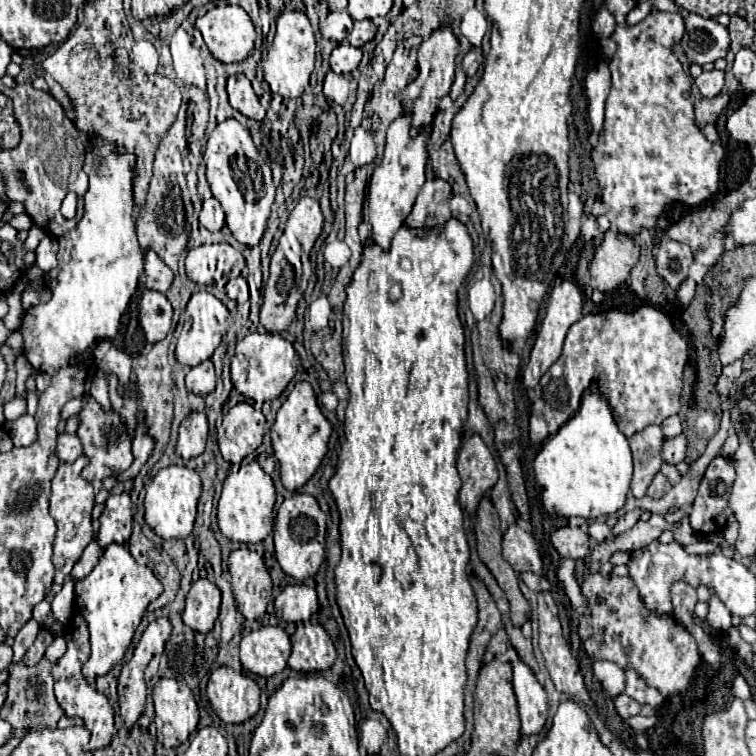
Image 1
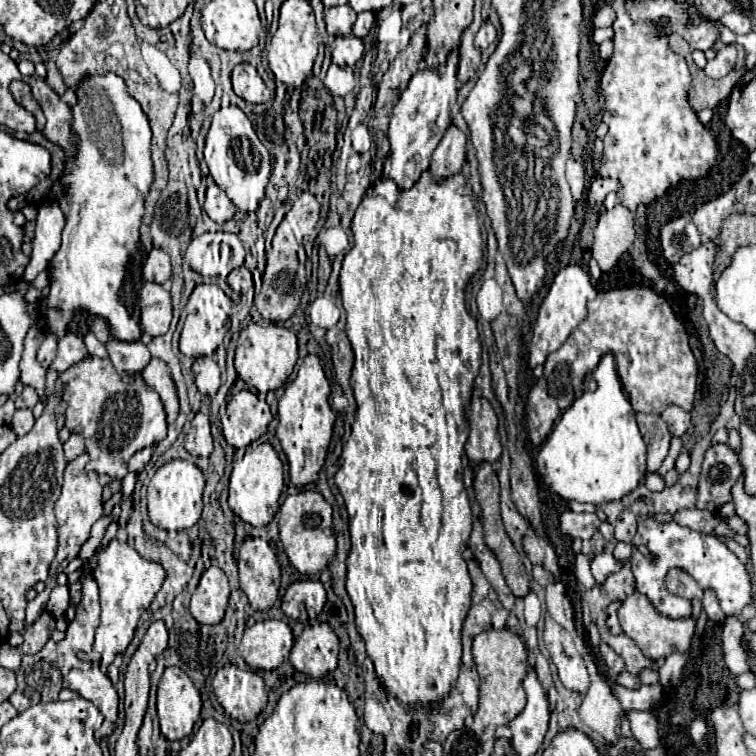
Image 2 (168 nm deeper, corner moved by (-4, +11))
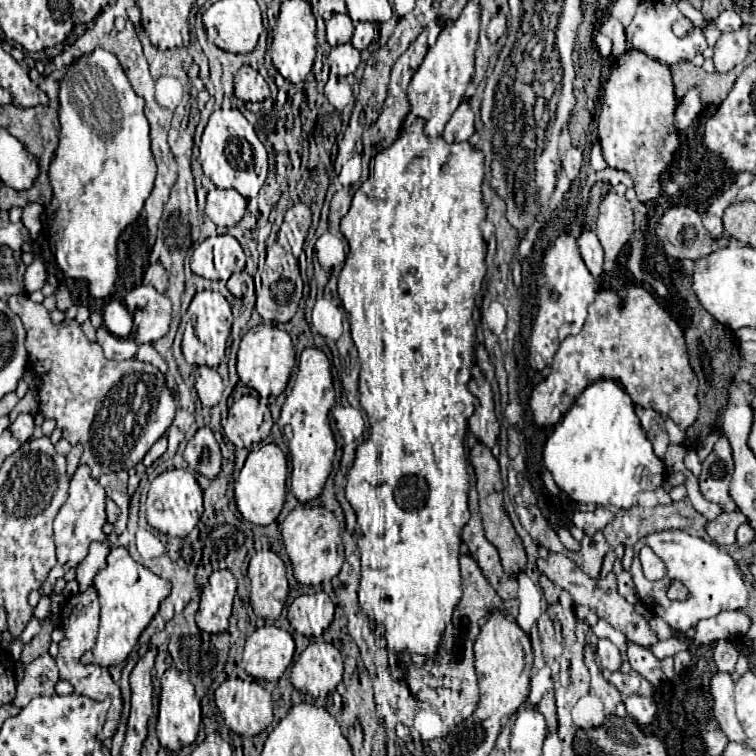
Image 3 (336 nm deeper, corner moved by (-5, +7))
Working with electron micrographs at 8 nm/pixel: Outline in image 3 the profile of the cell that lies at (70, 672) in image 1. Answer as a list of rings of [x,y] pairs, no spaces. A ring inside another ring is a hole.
[[[93,586],[85,592],[79,592],[75,596],[71,596],[63,610],[61,610],[61,628],[65,632],[65,638],[59,642],[59,654],[57,654],[57,668],[59,668],[59,676],[67,682],[71,682],[71,686],[75,688],[77,694],[83,694],[83,696],[89,696],[93,700],[105,700],[105,698],[111,698],[111,706],[109,706],[109,712],[107,712],[107,722],[101,730],[101,738],[107,740],[115,734],[121,719],[121,691],[119,686],[113,682],[111,674],[107,667],[101,667],[96,664],[90,664],[85,666],[81,662],[81,656],[93,648],[95,644],[95,638],[97,638],[97,628],[99,628],[99,600],[97,592],[93,592]]]

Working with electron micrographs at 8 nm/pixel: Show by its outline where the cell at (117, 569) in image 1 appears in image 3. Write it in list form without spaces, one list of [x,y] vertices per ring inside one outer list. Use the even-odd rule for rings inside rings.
[[[111,548],[107,556],[107,568],[101,570],[95,580],[93,588],[99,596],[101,604],[101,624],[97,642],[89,651],[94,656],[92,664],[100,666],[113,666],[123,662],[133,646],[137,644],[141,632],[149,626],[153,616],[159,610],[159,604],[169,596],[171,588],[167,580],[161,580],[157,574],[153,574],[149,568],[135,562],[125,548]]]

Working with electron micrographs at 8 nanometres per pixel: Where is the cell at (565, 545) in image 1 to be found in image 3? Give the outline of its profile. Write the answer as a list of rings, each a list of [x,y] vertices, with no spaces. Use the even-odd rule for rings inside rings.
[[[597,506],[593,512],[573,512],[575,526],[579,526],[585,534],[599,532],[613,520],[615,520],[615,512],[611,512],[603,506]]]

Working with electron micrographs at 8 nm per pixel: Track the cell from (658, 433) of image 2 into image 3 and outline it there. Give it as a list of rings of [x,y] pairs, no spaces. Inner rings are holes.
[[[635,406],[635,412],[653,444],[653,450],[657,456],[665,458],[665,452],[667,452],[667,446],[669,446],[669,438],[667,438],[667,432],[665,432],[665,420],[659,412],[651,410],[651,408],[643,408],[643,406]]]

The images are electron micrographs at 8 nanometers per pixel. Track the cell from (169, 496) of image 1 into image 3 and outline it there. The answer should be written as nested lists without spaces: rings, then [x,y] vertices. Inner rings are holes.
[[[169,470],[159,474],[147,494],[147,522],[167,536],[187,536],[203,514],[203,492],[197,478],[187,470]]]

